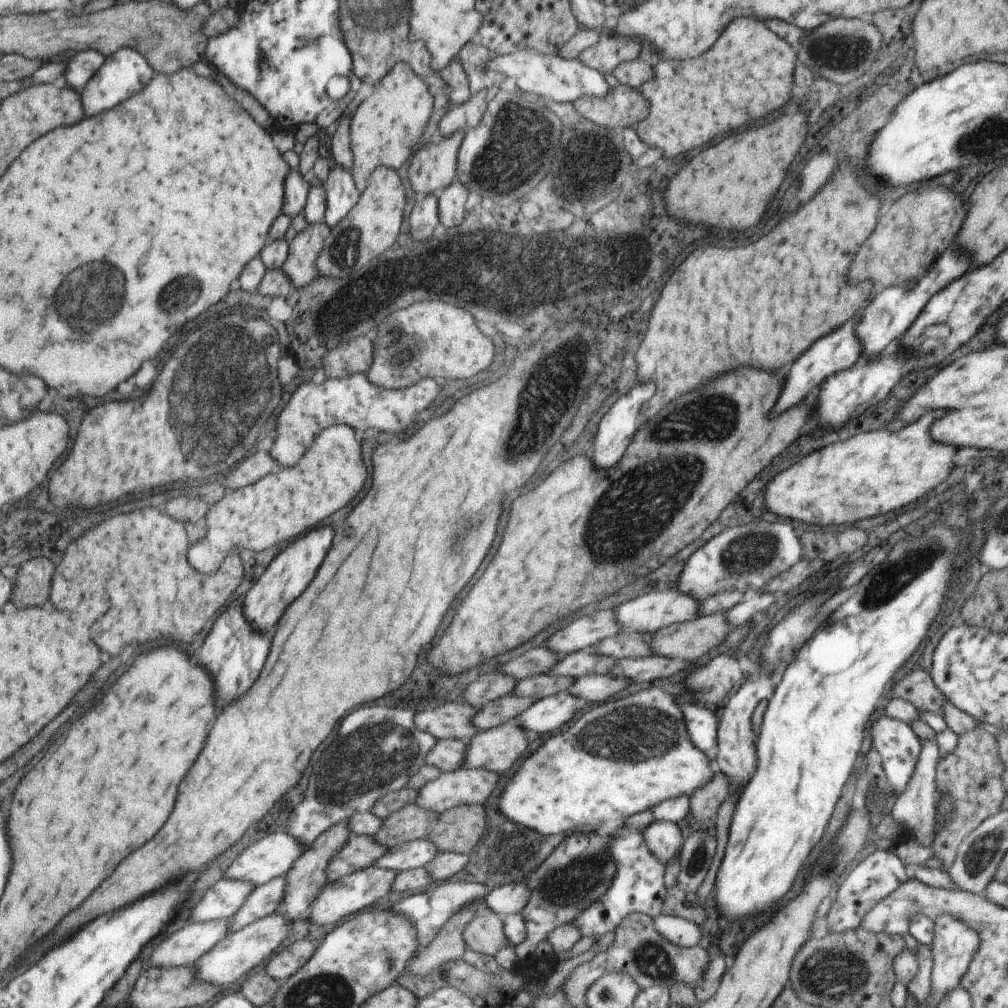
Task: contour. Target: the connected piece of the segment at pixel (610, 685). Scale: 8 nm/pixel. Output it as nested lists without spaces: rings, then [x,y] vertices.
[[[610,673],[588,675],[577,679],[568,692],[577,696],[583,704],[590,704],[611,699],[614,694],[618,694],[620,690],[629,684],[632,684],[632,681]]]

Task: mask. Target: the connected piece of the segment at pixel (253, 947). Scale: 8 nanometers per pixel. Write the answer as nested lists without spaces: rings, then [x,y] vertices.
[[[274,912],[240,930],[228,933],[224,940],[216,943],[214,948],[194,964],[197,966],[197,977],[204,982],[220,985],[222,988],[230,986],[232,982],[238,982],[238,978],[258,969],[258,964],[262,964],[280,946],[280,943],[288,938],[293,922],[287,916]]]

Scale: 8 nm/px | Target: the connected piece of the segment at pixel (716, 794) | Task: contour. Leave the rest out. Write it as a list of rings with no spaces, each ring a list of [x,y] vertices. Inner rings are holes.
[[[720,770],[701,789],[695,790],[689,799],[689,812],[696,822],[715,821],[720,804],[729,794],[729,782]]]

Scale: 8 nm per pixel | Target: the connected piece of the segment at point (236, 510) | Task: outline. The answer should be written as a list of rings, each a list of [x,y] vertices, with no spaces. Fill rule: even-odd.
[[[348,425],[325,428],[315,436],[298,466],[286,467],[280,474],[270,474],[262,484],[258,482],[254,486],[227,492],[206,513],[201,523],[207,525],[204,540],[200,540],[200,546],[194,544],[188,550],[188,562],[198,572],[214,574],[232,549],[262,552],[270,546],[286,546],[286,542],[294,542],[294,538],[306,534],[306,530],[314,530],[320,520],[326,520],[344,508],[368,480],[362,462],[362,445],[354,432]]]

